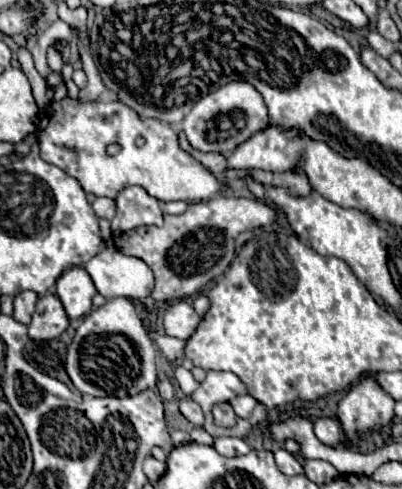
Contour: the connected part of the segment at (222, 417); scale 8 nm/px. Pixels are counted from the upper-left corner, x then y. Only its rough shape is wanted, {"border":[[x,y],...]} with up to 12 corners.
{"border":[[217,403],[213,421],[219,427],[233,427],[237,415],[231,405]]}

